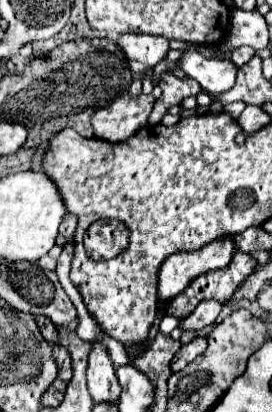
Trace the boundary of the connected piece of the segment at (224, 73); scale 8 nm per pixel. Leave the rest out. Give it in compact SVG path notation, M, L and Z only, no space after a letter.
M191 45L183 59L179 59L179 67L187 77L195 79L211 95L213 101L219 101L219 97L235 85L235 65L229 61L207 59L199 55L195 45Z

